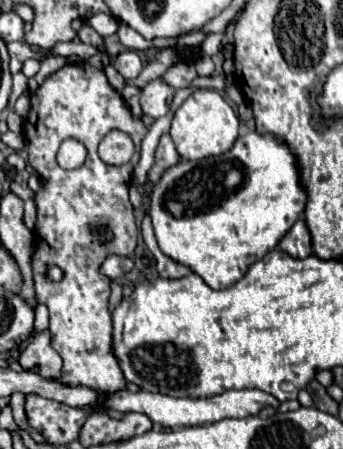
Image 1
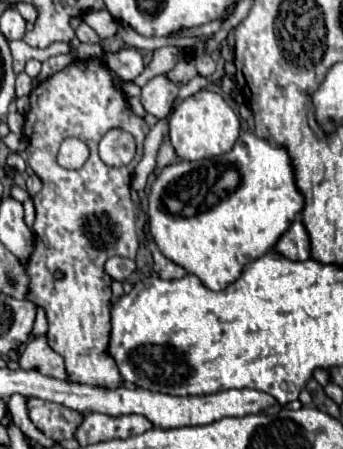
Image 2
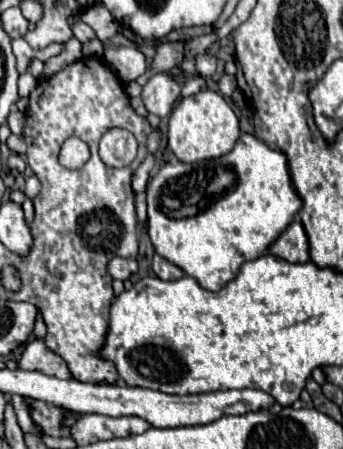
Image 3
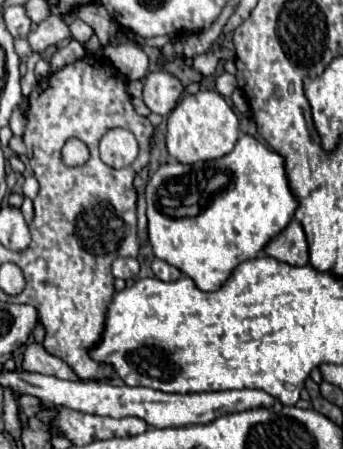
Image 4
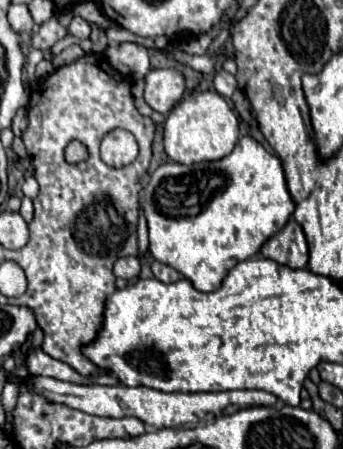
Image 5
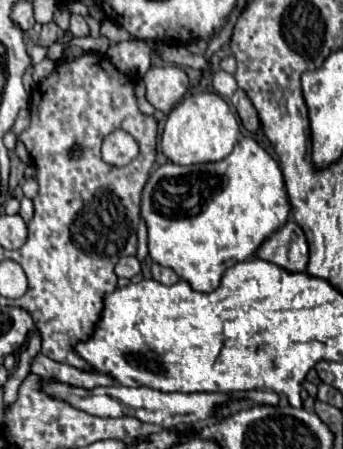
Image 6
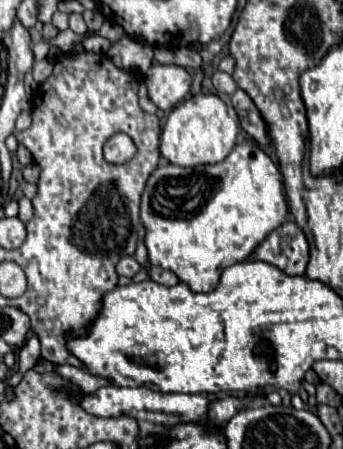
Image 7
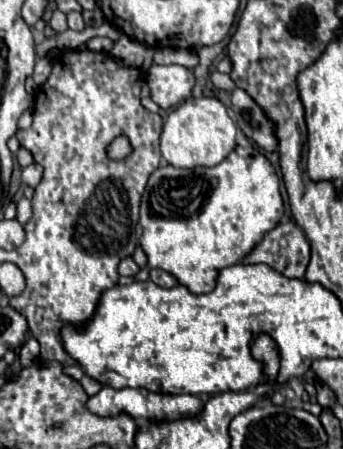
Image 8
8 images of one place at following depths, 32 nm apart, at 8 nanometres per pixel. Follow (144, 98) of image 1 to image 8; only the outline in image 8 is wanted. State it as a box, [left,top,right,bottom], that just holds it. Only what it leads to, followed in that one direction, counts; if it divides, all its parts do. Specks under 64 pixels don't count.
[148,64,196,110]

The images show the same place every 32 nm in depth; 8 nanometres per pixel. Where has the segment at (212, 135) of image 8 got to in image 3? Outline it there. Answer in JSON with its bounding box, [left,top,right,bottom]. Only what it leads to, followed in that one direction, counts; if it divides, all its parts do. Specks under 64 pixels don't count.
[168,90,240,162]

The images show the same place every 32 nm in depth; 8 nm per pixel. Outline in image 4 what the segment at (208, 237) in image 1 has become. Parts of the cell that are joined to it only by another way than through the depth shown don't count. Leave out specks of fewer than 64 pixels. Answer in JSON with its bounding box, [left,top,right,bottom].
[144,134,298,292]

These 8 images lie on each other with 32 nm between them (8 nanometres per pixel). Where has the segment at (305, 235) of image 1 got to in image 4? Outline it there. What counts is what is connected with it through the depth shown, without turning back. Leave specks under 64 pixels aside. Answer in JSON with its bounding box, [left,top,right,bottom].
[264,220,308,266]

